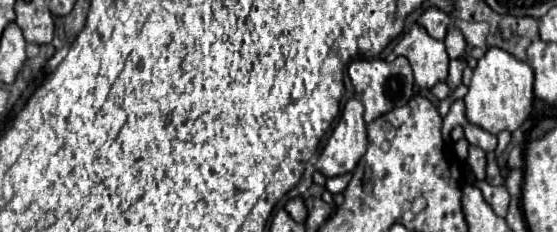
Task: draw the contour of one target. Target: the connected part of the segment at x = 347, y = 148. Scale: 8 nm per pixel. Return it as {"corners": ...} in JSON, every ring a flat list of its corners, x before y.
{"corners":[[357,98,347,100,341,118,323,148,315,168,323,176,339,176,351,172,367,148,367,128,363,120,363,104]]}

